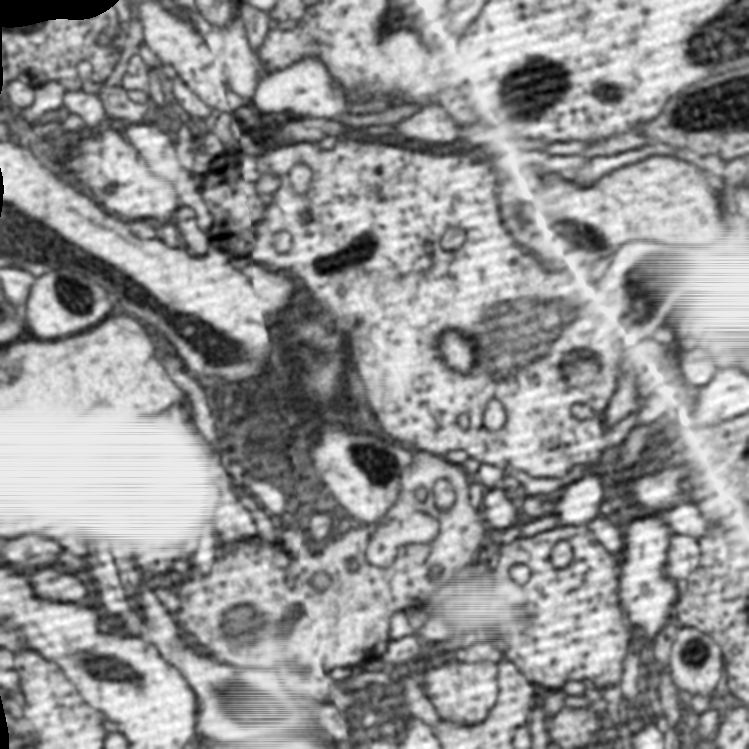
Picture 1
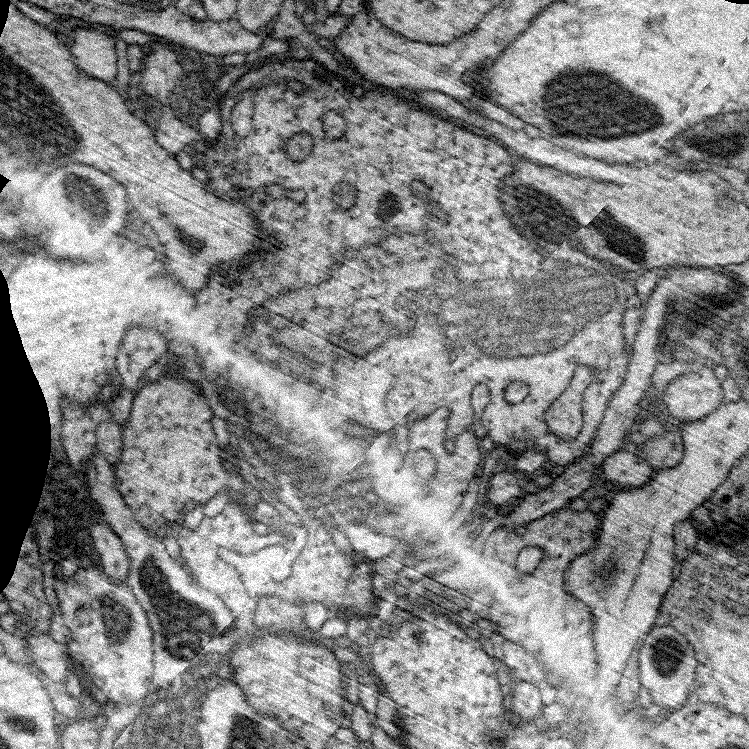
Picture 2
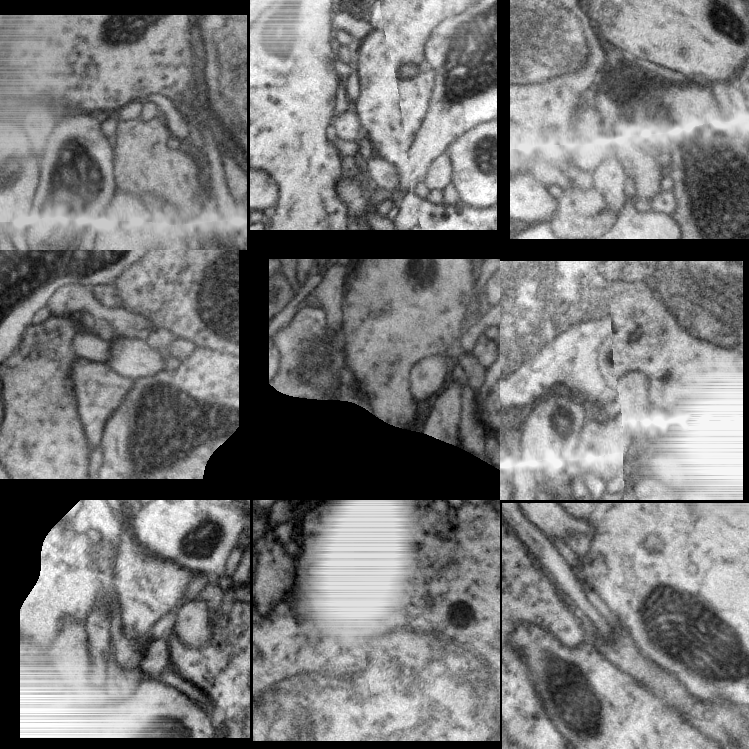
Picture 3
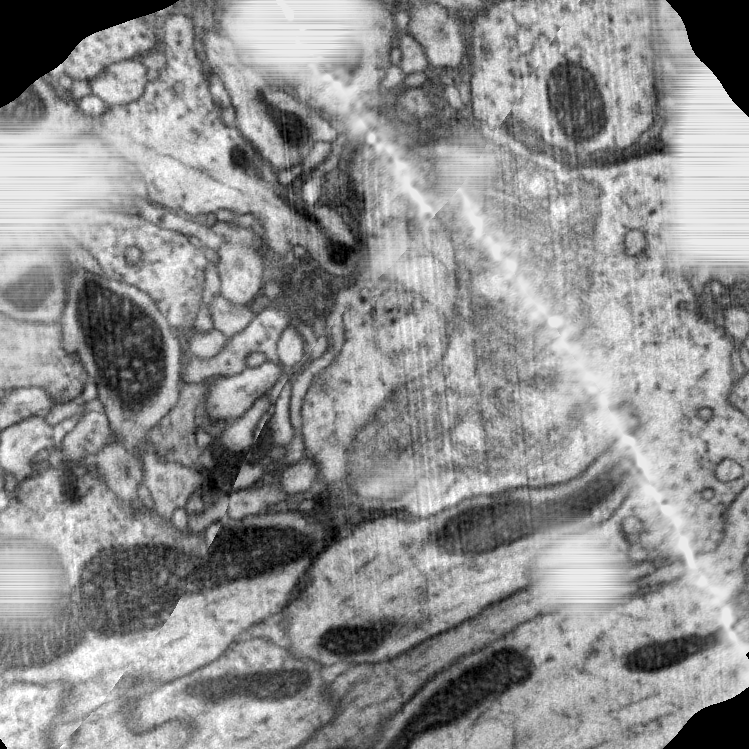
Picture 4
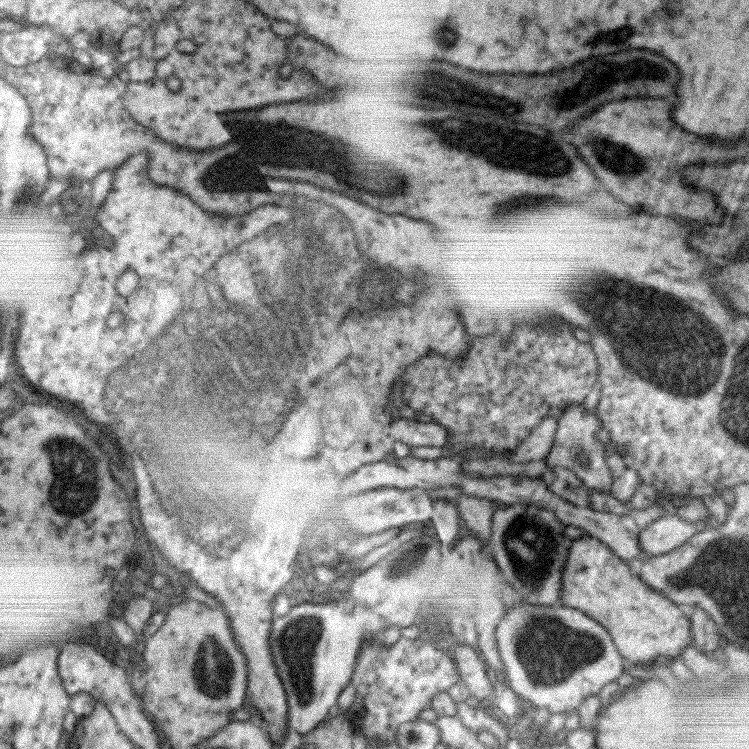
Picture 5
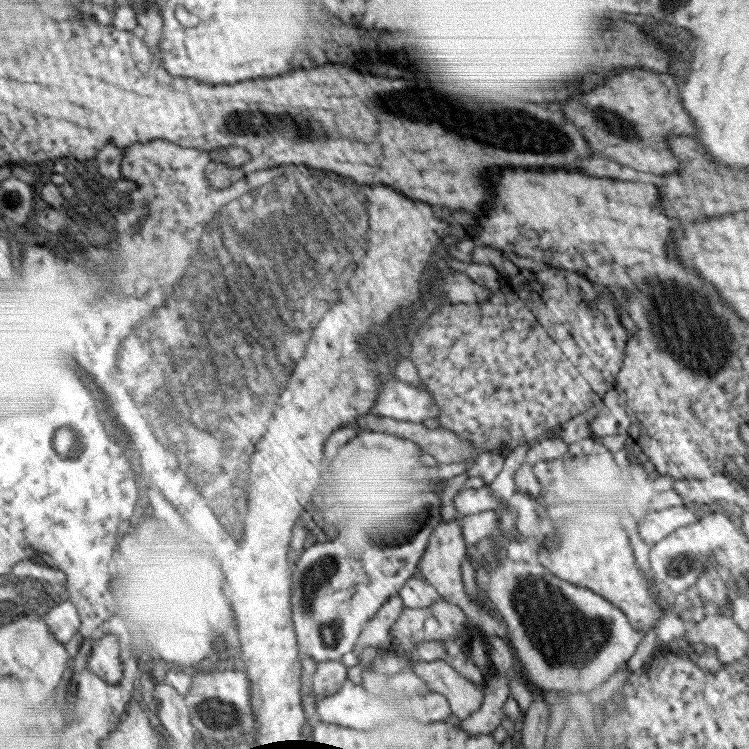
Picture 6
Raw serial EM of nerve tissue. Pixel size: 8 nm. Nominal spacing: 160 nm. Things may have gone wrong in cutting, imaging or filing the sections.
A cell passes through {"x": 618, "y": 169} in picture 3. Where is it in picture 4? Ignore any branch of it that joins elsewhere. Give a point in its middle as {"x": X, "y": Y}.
{"x": 171, "y": 487}

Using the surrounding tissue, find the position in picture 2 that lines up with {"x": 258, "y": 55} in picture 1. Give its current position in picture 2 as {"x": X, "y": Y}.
{"x": 308, "y": 17}

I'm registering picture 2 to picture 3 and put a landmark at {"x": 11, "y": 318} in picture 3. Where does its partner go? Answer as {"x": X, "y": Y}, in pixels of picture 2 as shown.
{"x": 651, "y": 567}

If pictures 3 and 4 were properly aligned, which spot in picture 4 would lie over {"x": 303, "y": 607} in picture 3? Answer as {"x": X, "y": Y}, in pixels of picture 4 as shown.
{"x": 643, "y": 313}

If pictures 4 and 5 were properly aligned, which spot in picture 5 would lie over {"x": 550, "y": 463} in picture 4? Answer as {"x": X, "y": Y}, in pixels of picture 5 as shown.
{"x": 300, "y": 188}

